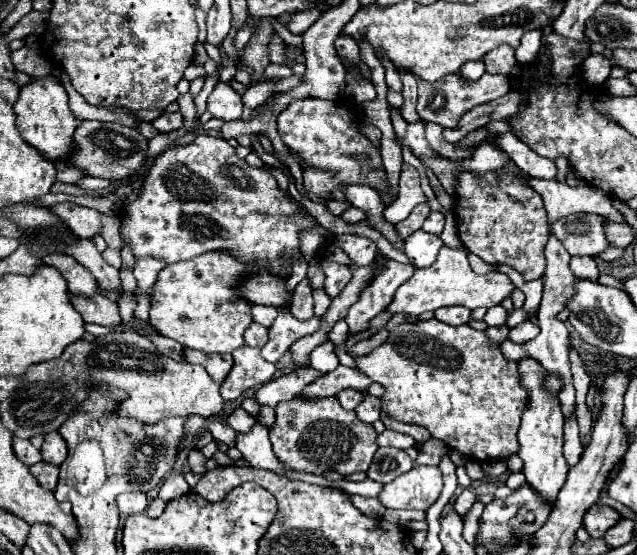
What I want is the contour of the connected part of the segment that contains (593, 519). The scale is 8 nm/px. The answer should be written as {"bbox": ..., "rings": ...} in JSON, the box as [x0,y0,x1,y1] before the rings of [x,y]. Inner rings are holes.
{"bbox":[584,504,620,538],"rings":[[[594,504],[586,516],[584,516],[584,528],[592,538],[602,538],[608,528],[612,528],[620,520],[620,514],[606,506],[606,504]]]}

